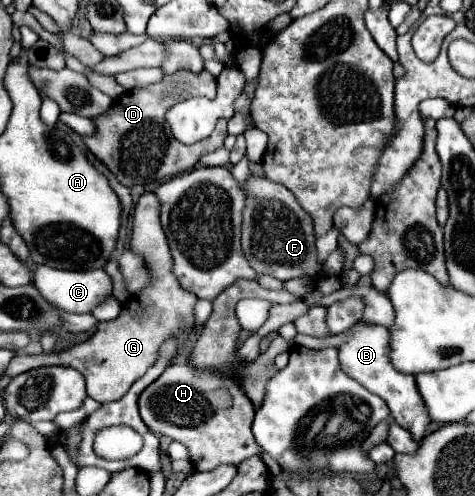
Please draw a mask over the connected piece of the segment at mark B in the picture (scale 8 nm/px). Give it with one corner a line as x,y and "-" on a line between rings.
353,325
355,333
339,347
339,361
341,361
341,369
357,379
365,389
369,389
371,393
379,395
391,409
391,417
397,425
401,425
403,429
411,431
411,435
419,441
425,437
425,429
431,423
431,417
425,409
423,397
417,389
415,377
413,375
405,375
399,373
391,359
389,359
389,331
381,329
377,325

